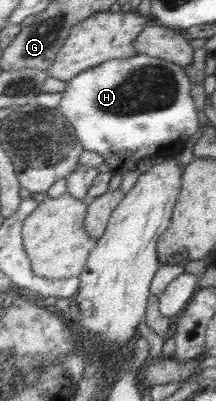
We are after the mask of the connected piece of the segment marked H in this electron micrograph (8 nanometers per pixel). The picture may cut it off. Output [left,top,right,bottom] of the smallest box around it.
[57,53,199,195]

